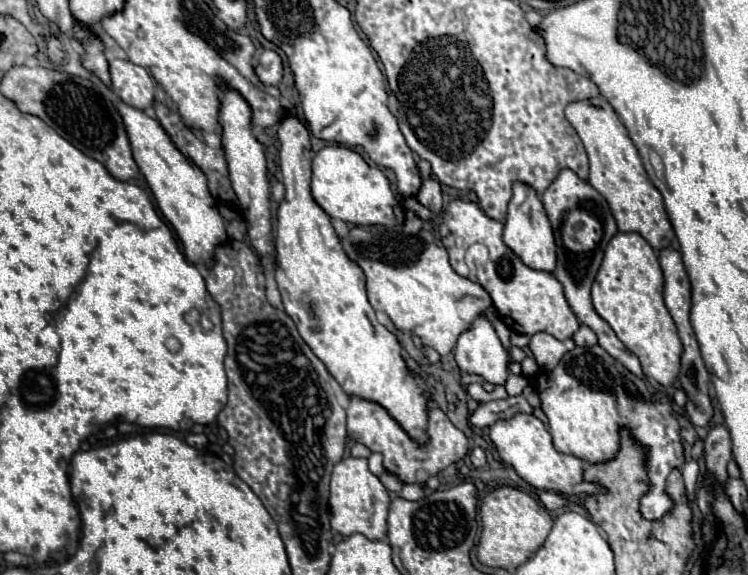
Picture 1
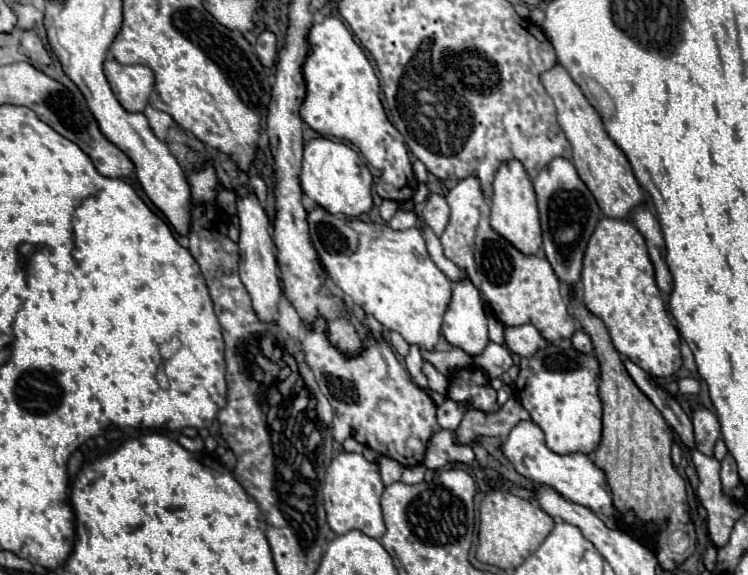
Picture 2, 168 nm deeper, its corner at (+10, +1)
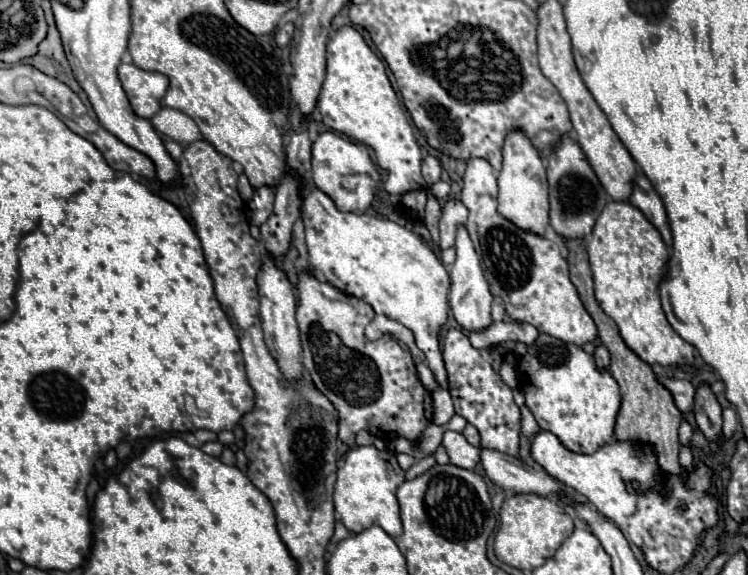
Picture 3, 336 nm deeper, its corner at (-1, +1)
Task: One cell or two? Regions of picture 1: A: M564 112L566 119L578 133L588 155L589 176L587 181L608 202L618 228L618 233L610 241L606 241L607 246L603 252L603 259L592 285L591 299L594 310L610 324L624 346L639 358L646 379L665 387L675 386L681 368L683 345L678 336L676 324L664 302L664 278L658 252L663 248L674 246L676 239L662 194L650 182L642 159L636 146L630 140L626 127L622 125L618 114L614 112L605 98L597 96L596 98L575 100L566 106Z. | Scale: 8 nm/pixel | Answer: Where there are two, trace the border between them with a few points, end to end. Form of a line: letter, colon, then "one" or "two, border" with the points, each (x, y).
A: two, border (618, 231), (636, 231), (657, 252)

